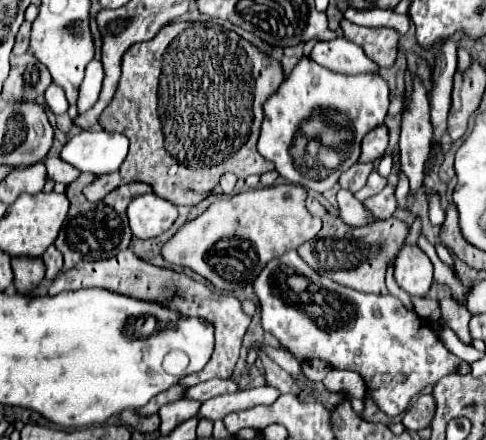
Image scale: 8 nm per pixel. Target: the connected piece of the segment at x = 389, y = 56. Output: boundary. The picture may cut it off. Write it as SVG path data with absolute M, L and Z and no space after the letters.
M341 20L341 30L343 36L357 46L363 48L363 52L373 60L379 68L389 68L393 66L397 58L397 42L399 34L395 30L385 30L385 28L363 28L357 24L351 24L349 20Z

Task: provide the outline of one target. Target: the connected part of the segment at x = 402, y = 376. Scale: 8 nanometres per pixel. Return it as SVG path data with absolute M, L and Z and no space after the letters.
M291 250L281 258L275 258L265 266L265 270L253 282L255 294L261 306L263 330L271 332L283 348L287 348L295 358L301 360L323 360L337 370L353 370L363 376L367 386L367 396L385 412L389 418L395 418L407 410L407 404L421 394L425 386L435 386L437 380L449 374L469 374L469 362L451 354L443 340L437 336L433 326L419 318L413 310L405 308L403 302L391 294L377 296L365 294L347 286L333 282L317 274L303 258Z

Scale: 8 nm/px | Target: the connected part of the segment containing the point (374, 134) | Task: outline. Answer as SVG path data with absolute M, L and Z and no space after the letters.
M385 126L373 128L365 138L363 138L363 152L361 152L361 162L375 162L385 154L389 142L389 132Z

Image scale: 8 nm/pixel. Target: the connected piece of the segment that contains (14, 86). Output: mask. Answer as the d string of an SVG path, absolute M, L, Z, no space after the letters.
M25 52L23 56L11 56L11 72L3 86L3 102L33 102L51 84L49 70L41 66L33 58L33 54Z

